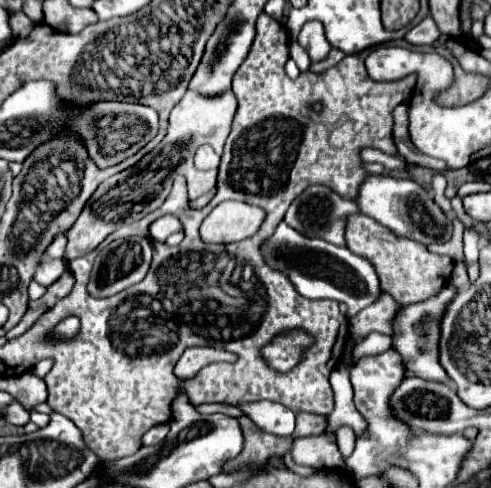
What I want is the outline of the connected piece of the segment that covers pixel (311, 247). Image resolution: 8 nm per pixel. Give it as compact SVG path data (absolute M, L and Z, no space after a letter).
M284 221L262 247L270 267L286 273L294 287L308 299L334 299L348 305L348 315L358 315L364 307L374 303L380 291L380 281L364 257L354 255L348 247L336 247L322 239L310 239L288 227Z

